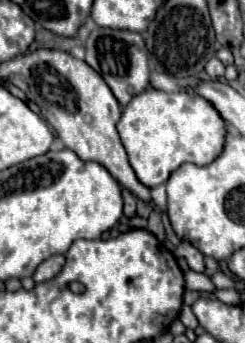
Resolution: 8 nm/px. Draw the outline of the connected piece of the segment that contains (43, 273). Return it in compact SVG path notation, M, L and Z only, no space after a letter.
M52 255L52 257L48 257L46 261L42 261L42 263L36 267L32 279L34 279L36 283L48 281L48 279L52 279L52 277L62 269L62 265L64 265L64 255Z

